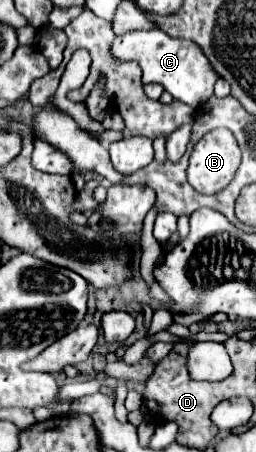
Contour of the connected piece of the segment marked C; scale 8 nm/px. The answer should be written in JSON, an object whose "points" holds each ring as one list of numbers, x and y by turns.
{"points":[[158,28,150,32,128,32,112,42,110,52,118,62,138,62,142,68,142,84,158,82,174,96,174,100,190,104,192,108,200,108,214,94,218,74,200,48,190,40,172,38]]}

